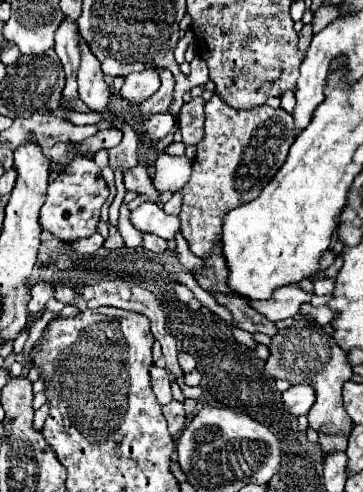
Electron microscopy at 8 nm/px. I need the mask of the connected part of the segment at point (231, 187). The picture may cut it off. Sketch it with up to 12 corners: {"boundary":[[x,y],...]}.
{"boundary":[[206,102],[182,234],[206,258],[294,142],[286,110]]}

